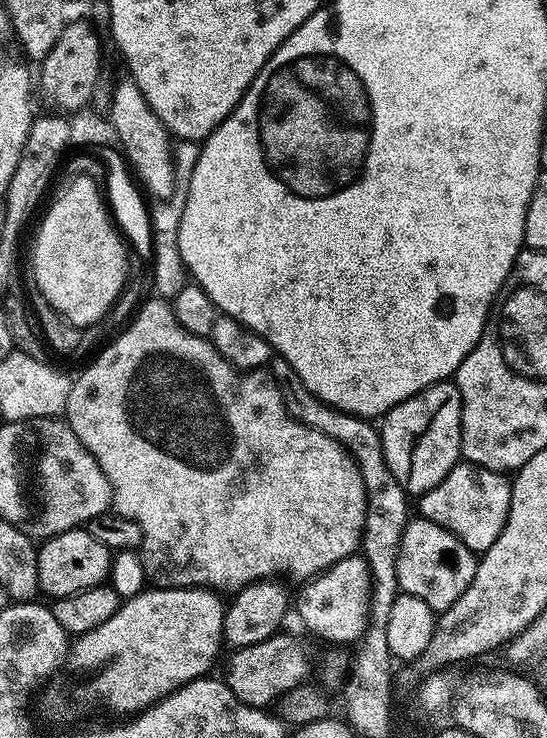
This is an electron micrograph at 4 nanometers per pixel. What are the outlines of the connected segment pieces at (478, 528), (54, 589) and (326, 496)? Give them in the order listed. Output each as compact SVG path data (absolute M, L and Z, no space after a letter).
M461 462L452 467L450 474L446 474L438 486L419 497L419 515L450 530L450 534L458 537L470 551L482 554L498 542L498 534L502 534L502 526L506 526L511 493L512 486L507 475Z
M87 527L71 528L39 545L36 553L38 558L38 582L40 592L48 598L78 594L82 590L90 590L94 586L105 583L112 571L113 553L98 538L88 533Z
M151 298L136 312L132 325L96 356L96 361L72 381L66 419L70 430L78 434L78 442L94 454L98 466L112 486L112 508L119 516L130 518L142 526L144 540L138 555L144 562L144 575L157 588L191 588L203 586L213 590L239 590L255 580L275 577L276 572L289 572L299 582L307 581L342 558L353 555L364 537L365 490L355 461L336 440L298 423L288 413L284 396L268 370L239 370L218 354L207 336L190 334L174 318L171 303L164 298Z

